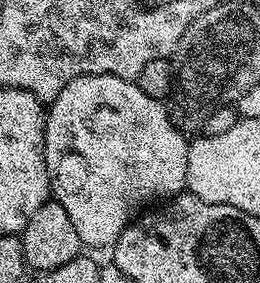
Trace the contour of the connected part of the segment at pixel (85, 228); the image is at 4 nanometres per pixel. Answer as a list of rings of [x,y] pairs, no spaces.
[[[79,75],[69,81],[49,104],[45,161],[54,202],[69,213],[69,221],[73,221],[73,229],[77,229],[84,248],[110,248],[133,217],[151,205],[146,203],[154,199],[167,201],[180,194],[187,186],[188,146],[188,136],[175,126],[168,108],[149,97],[149,93],[141,93],[138,82],[116,75]]]

